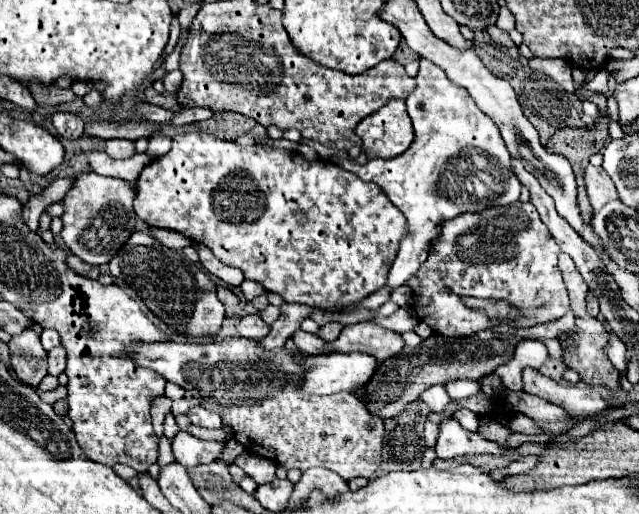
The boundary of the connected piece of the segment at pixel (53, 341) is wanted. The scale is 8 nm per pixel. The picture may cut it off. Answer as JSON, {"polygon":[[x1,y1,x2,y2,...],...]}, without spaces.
{"polygon":[[44,329,44,331,42,331,42,345,44,345,46,351,50,351,52,347,58,347,58,345,60,345,60,335,58,335,58,331,54,331,54,329]]}

